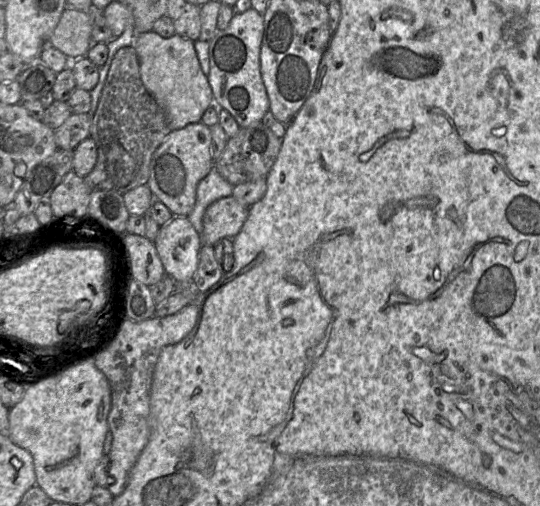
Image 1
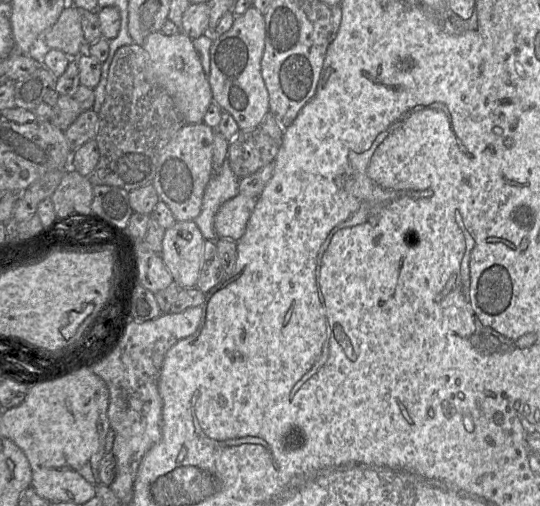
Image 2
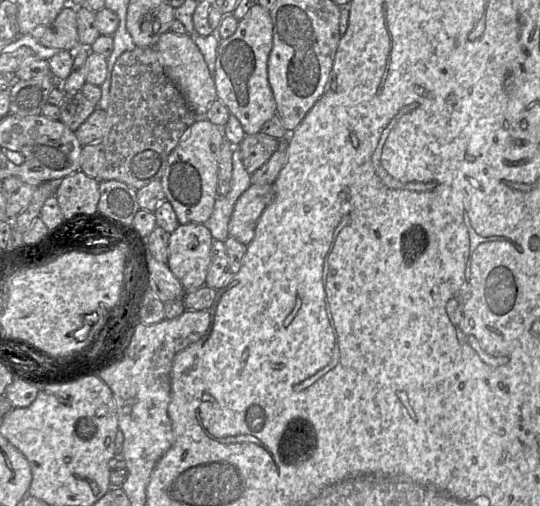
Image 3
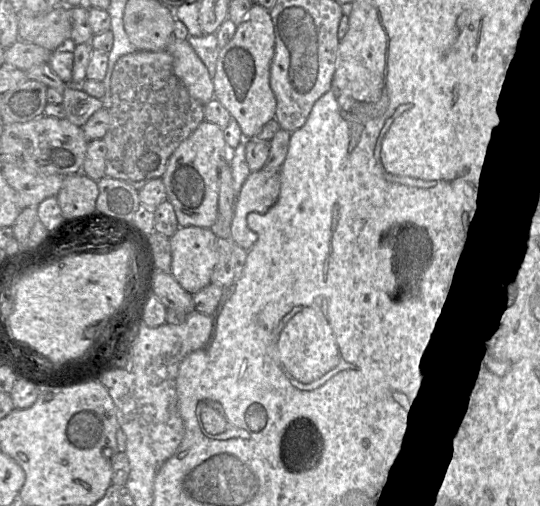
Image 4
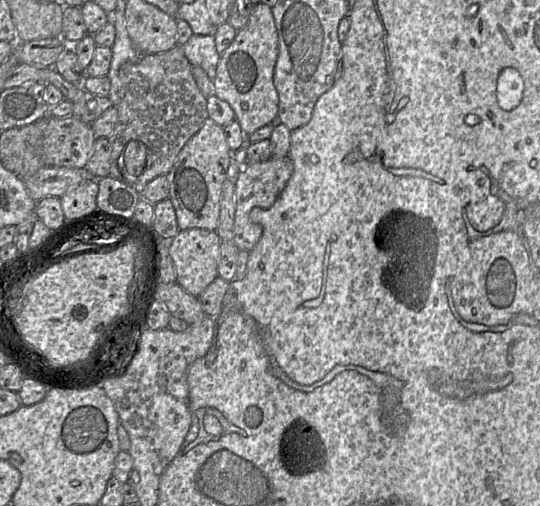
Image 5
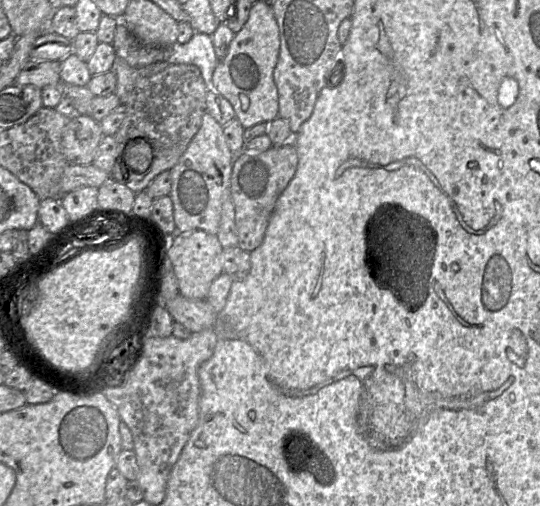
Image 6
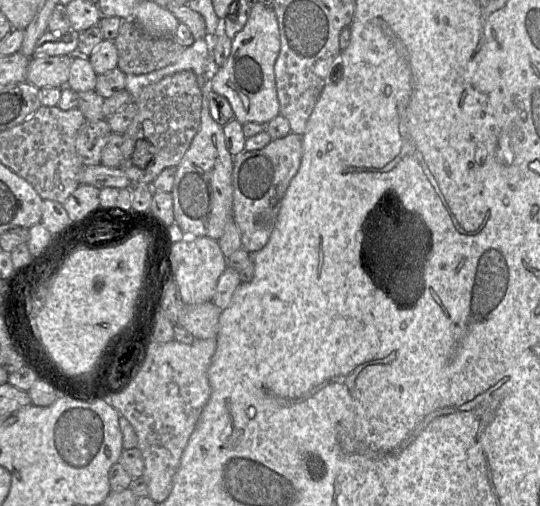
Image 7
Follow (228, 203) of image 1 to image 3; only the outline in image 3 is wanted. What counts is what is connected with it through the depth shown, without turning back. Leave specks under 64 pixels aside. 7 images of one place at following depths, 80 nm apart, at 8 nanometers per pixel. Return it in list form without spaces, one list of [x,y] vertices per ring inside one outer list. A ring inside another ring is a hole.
[[[251,184],[236,201],[228,224],[229,236],[248,245],[254,237],[254,230],[260,215],[273,199],[273,185]]]

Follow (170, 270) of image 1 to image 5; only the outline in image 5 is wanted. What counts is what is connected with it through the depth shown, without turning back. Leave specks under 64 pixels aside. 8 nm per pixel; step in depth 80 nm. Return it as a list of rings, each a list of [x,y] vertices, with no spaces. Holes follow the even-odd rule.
[[[192,228],[180,230],[172,239],[170,256],[173,260],[176,283],[186,292],[198,297],[218,277],[221,239],[214,230]]]

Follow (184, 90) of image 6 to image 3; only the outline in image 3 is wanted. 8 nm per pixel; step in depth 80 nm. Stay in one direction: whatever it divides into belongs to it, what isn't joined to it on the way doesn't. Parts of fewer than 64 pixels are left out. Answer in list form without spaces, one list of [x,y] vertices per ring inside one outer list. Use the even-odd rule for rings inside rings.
[[[135,47],[125,51],[116,60],[110,84],[110,103],[105,110],[106,120],[101,143],[104,147],[104,165],[97,180],[117,180],[135,190],[153,180],[160,180],[170,152],[178,145],[181,137],[199,117],[189,108],[185,98],[165,74],[159,55],[154,47]]]

